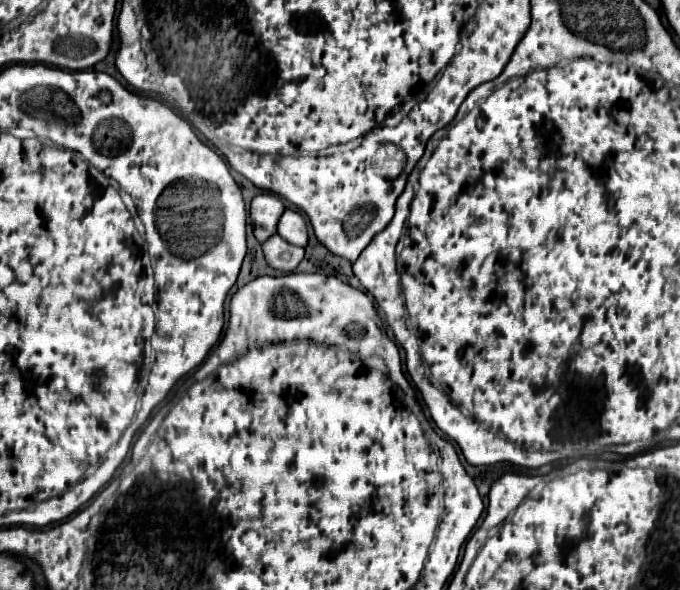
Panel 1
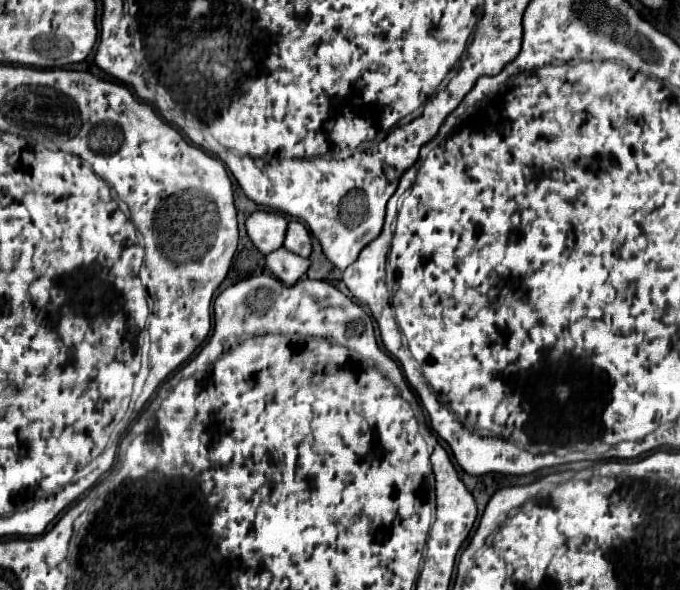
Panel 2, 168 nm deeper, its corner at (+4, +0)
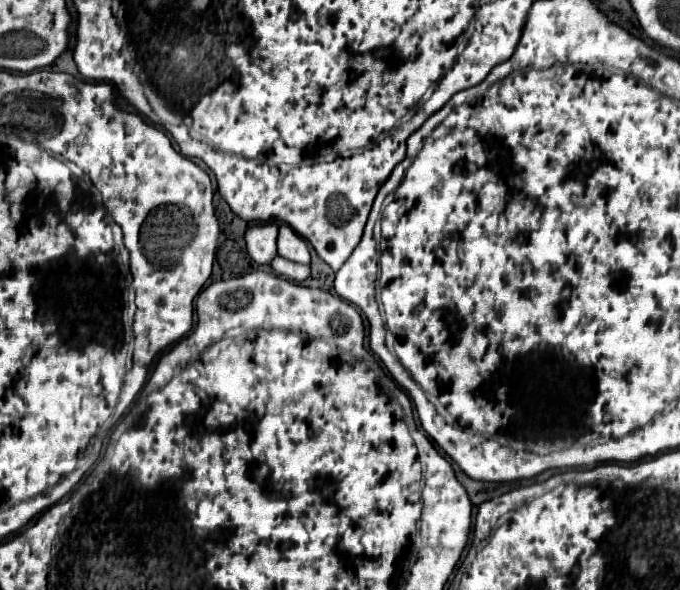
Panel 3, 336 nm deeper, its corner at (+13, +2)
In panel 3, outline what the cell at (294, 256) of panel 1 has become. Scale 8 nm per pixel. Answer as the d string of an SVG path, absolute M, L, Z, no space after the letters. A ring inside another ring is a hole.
M275 257L273 263L271 263L271 269L275 275L279 277L285 277L289 281L305 281L309 277L309 267L307 265L297 265L297 263L291 263L283 257Z

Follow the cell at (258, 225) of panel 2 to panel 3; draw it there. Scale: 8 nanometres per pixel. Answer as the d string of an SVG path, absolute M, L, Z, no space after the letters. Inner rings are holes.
M257 223L247 229L247 255L257 265L269 265L277 255L277 225L275 223Z

